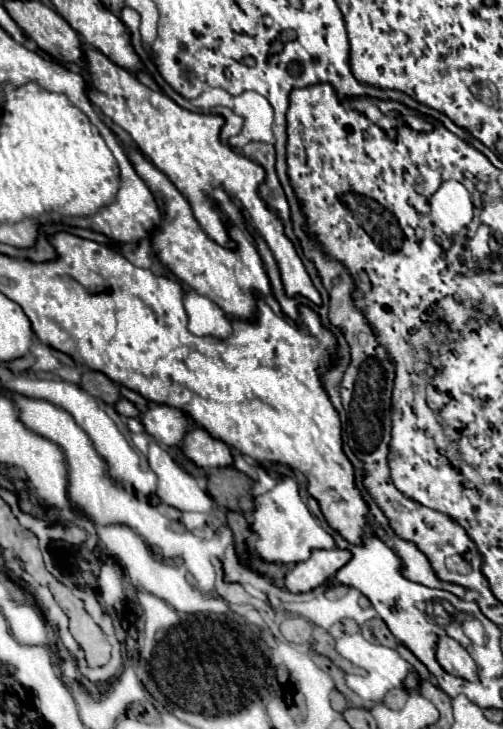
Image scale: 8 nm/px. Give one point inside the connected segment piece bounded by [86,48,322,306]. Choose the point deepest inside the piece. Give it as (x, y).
(186, 146)

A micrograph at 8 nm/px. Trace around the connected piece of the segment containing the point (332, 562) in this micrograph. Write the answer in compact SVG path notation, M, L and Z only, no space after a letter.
M314 550L308 560L298 562L290 568L286 574L286 588L290 592L308 592L312 588L318 588L322 582L332 578L350 558L350 550Z

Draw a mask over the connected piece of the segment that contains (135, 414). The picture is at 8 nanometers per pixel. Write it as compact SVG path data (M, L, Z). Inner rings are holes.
M120 398L118 400L118 404L116 404L116 410L118 410L118 414L122 414L122 416L132 416L132 418L140 418L140 410L130 402L130 400L126 400L126 398Z

